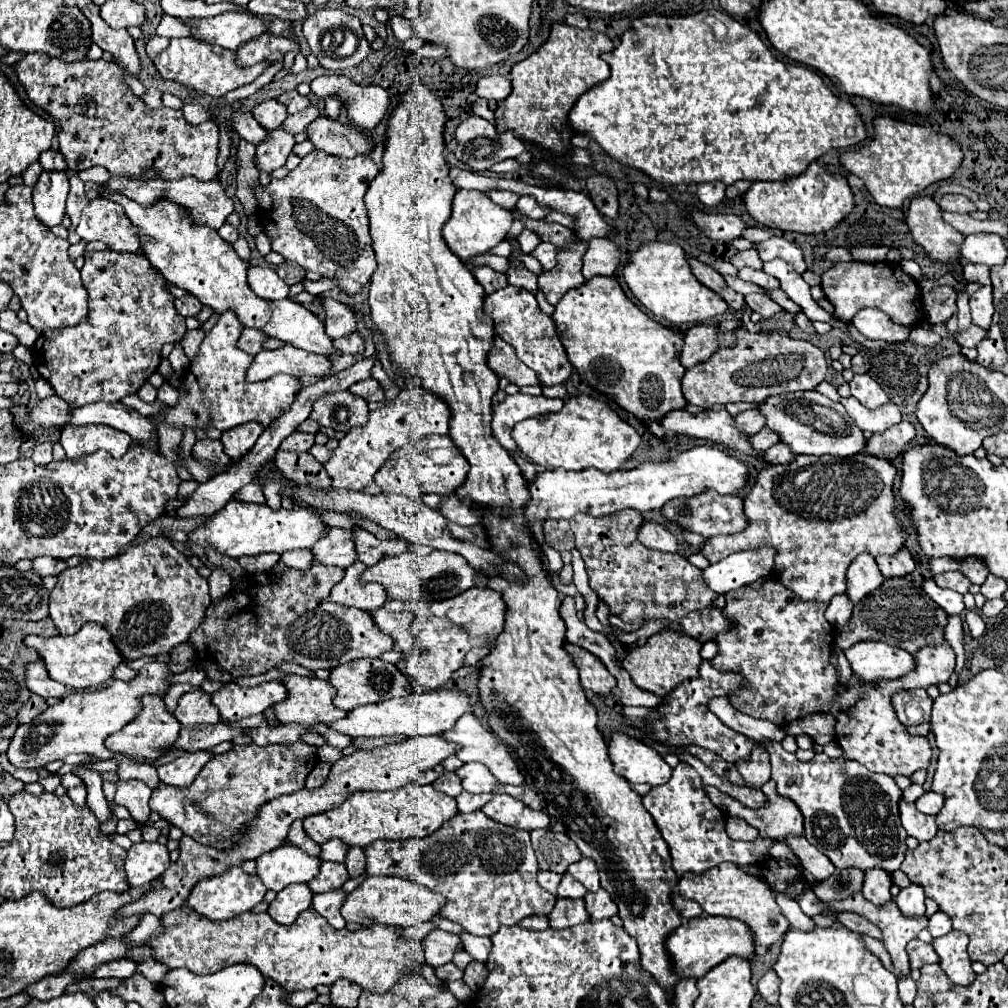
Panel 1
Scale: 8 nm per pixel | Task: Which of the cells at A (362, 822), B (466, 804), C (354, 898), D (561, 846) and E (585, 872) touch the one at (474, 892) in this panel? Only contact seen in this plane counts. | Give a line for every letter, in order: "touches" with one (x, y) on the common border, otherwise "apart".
A: touches (412, 837)
B: touches (469, 812)
C: touches (419, 884)
D: touches (533, 850)
E: apart

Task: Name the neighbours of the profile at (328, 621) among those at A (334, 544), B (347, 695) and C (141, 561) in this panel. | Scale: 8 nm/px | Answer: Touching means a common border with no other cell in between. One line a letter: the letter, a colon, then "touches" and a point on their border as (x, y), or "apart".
A: touches (328, 564)
B: touches (354, 660)
C: touches (200, 624)

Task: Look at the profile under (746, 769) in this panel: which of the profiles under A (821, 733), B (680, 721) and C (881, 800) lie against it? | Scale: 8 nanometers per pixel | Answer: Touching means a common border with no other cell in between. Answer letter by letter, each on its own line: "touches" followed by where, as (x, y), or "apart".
A: apart
B: touches (750, 752)
C: touches (770, 763)

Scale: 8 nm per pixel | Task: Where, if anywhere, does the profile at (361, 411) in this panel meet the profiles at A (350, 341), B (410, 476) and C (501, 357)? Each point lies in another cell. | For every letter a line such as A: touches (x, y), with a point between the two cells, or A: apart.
A: apart
B: apart
C: apart

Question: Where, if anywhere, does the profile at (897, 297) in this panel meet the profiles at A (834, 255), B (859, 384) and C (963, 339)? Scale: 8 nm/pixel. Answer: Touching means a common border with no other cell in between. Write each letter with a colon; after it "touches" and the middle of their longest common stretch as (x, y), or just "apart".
A: touches (844, 261)
B: apart
C: apart

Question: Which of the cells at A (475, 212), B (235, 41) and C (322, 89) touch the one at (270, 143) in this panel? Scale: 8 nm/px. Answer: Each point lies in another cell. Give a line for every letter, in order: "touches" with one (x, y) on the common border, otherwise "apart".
A: apart
B: apart
C: apart

